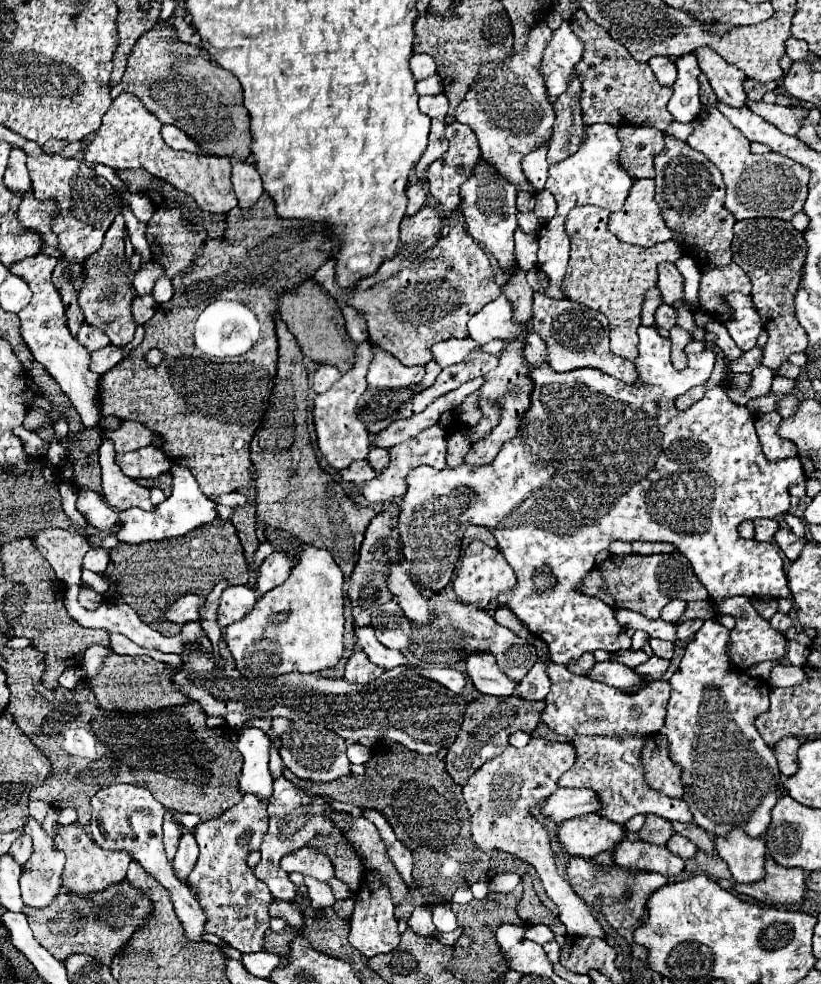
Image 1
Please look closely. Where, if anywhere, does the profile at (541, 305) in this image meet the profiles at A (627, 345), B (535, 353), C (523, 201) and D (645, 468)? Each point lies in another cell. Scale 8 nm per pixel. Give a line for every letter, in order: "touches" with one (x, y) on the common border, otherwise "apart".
A: touches (608, 326)
B: touches (543, 342)
C: apart
D: touches (598, 369)

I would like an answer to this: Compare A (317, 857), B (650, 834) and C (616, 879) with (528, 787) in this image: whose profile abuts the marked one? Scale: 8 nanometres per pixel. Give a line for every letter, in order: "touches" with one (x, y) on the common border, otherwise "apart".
A: apart
B: apart
C: touches (577, 894)

